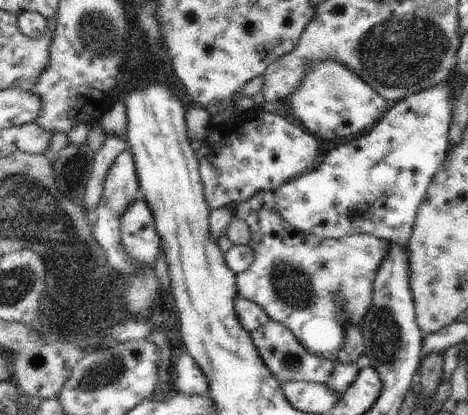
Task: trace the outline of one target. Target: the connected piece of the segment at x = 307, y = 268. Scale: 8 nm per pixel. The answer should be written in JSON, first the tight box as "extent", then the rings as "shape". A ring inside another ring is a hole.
{"extent":[234,192,390,362],"shape":[[[259,192],[234,207],[236,217],[245,220],[250,227],[252,238],[248,245],[254,253],[253,263],[236,275],[236,292],[242,298],[262,307],[274,322],[285,324],[312,356],[335,362],[339,350],[343,347],[347,326],[358,326],[368,312],[377,268],[388,254],[390,243],[371,234],[323,239],[321,236],[299,231],[276,210],[274,192]]]}

